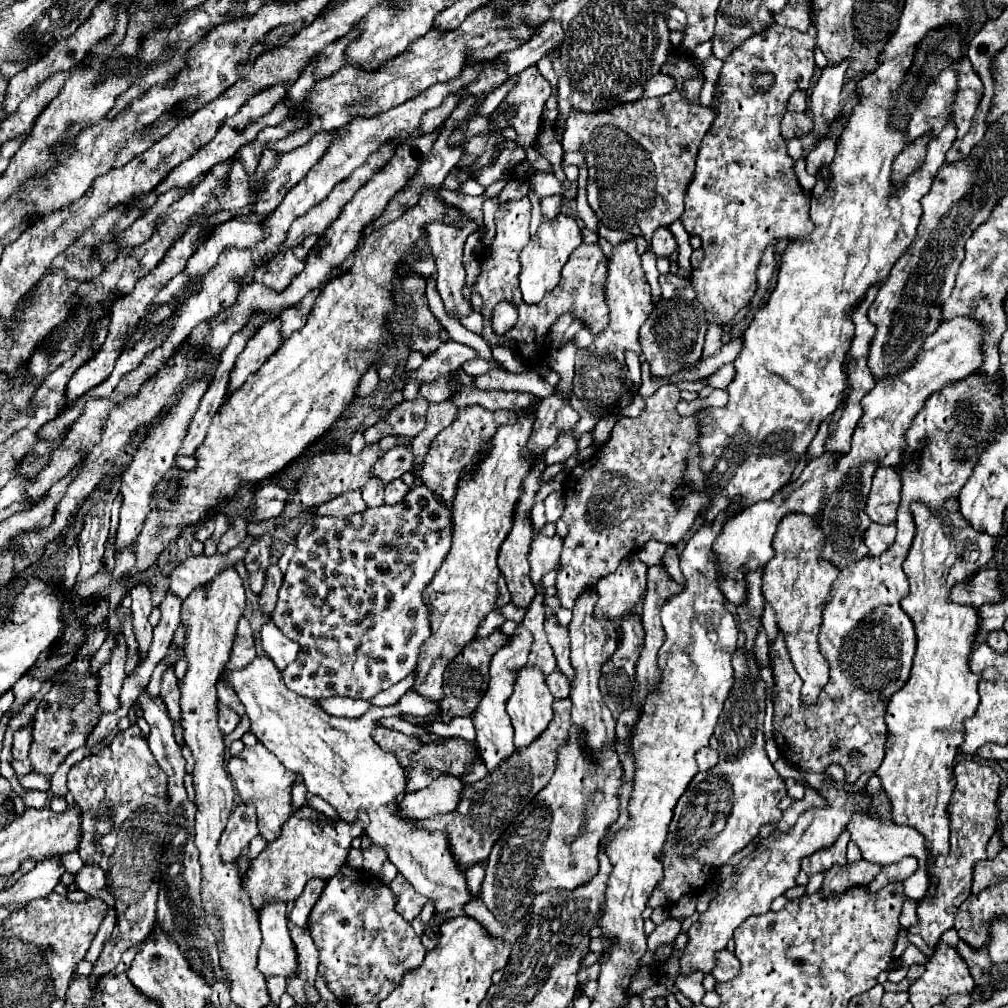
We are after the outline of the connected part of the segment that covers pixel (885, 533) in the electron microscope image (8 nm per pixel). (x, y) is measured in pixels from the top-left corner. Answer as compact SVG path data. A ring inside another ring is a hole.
M871 524L865 532L865 544L869 548L869 554L877 556L877 554L883 554L895 540L895 524L891 526L881 526L881 524Z

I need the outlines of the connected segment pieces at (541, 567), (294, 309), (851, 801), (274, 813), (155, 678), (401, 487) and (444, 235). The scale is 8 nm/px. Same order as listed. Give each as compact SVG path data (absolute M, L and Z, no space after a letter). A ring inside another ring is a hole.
M535 536L529 552L529 564L531 564L531 582L539 586L541 578L559 568L559 556L561 556L561 544L563 540L559 536Z
M321 286L319 288L315 288L313 292L309 292L303 300L301 300L301 304L297 304L297 306L291 306L291 308L287 308L285 312L281 312L281 332L283 332L283 338L289 338L291 334L293 334L293 330L299 330L299 328L303 328L305 326L305 322L307 322L307 316L309 316L309 312L311 312L311 308L313 308L313 302L315 302L315 298L319 296L319 292L321 292Z
M833 780L831 784L825 782L821 788L817 788L817 794L825 798L825 806L807 808L793 828L789 828L787 832L775 832L769 838L765 838L757 846L757 850L743 858L735 866L735 872L719 884L717 896L711 900L709 908L703 914L699 914L699 920L687 932L689 942L685 946L685 956L681 958L681 968L685 974L693 970L701 970L705 974L711 972L717 966L715 952L727 946L727 940L733 938L735 928L749 916L769 912L771 902L785 890L795 886L795 876L799 874L801 860L819 850L829 848L837 840L837 836L847 828L851 816L863 812L871 802L871 792L867 790L863 796L849 798L843 790L843 784L839 784L837 780Z
M257 744L253 748L243 748L237 756L233 756L227 762L227 772L233 778L237 792L243 800L253 800L257 808L259 818L259 834L265 840L273 840L277 832L281 832L281 826L291 816L291 786L295 782L295 774L289 772L277 756L273 756L263 744Z
M165 660L161 662L161 666L157 666L157 668L155 668L155 672L153 672L153 676L151 676L151 680L146 687L148 693L152 697L156 697L160 694L160 684L161 676L163 676L163 668L165 668Z
M393 480L385 484L385 504L397 504L403 500L403 496L409 492L409 486L401 480Z
M429 222L425 224L425 232L427 232L427 242L429 242L429 248L431 248L431 254L437 258L437 272L439 272L439 278L437 278L437 290L439 290L439 296L447 308L449 314L463 314L463 316L469 316L471 314L471 308L469 308L469 302L463 298L461 294L461 288L465 284L465 268L463 268L463 244L467 240L469 234L473 234L477 230L477 226L473 222L461 222L461 226L455 224L447 224L447 222Z

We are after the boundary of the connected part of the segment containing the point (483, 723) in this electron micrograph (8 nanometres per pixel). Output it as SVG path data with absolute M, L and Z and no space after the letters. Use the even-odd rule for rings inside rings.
M519 624L515 634L509 638L509 642L491 660L491 672L489 672L491 682L489 682L489 688L487 688L479 708L473 714L473 724L477 730L475 744L479 748L479 754L487 766L487 770L497 768L497 764L501 764L505 758L509 758L509 754L513 754L513 750L515 750L513 728L509 724L509 714L505 712L505 702L513 692L513 672L517 672L517 668L527 664L531 644L533 644L533 634L523 624Z

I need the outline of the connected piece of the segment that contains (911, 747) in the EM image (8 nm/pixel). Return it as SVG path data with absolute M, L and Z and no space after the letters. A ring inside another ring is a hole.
M957 498L945 500L943 508L937 512L927 508L923 502L911 502L909 510L915 520L915 538L913 538L909 554L903 562L903 572L909 580L911 592L907 598L901 600L901 608L909 614L909 618L915 624L917 652L913 658L913 668L911 668L911 676L909 676L907 684L891 698L891 702L887 706L885 758L875 774L879 776L881 788L891 802L891 820L899 826L911 826L917 832L921 832L925 838L927 854L939 856L939 854L949 852L947 804L949 804L953 788L955 788L953 760L955 760L955 754L957 754L963 734L965 734L963 720L973 716L973 712L977 710L977 704L979 704L979 694L977 694L979 676L975 676L969 670L969 656L971 656L981 620L979 620L975 606L955 604L949 594L951 594L953 586L969 582L967 570L979 572L993 558L995 538L985 536L983 532L977 532L969 522L965 522L965 518L961 516Z

